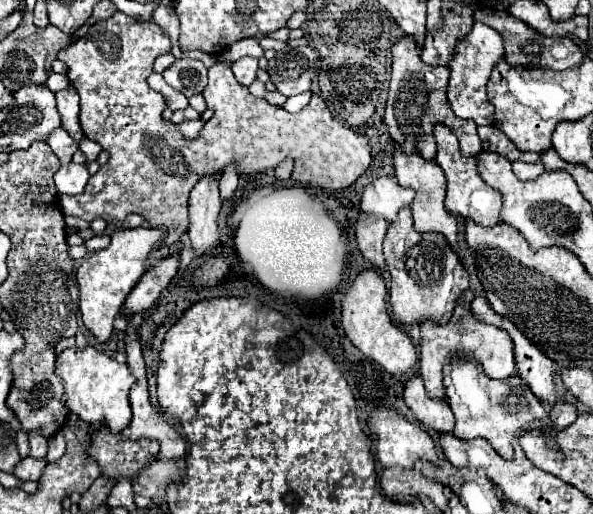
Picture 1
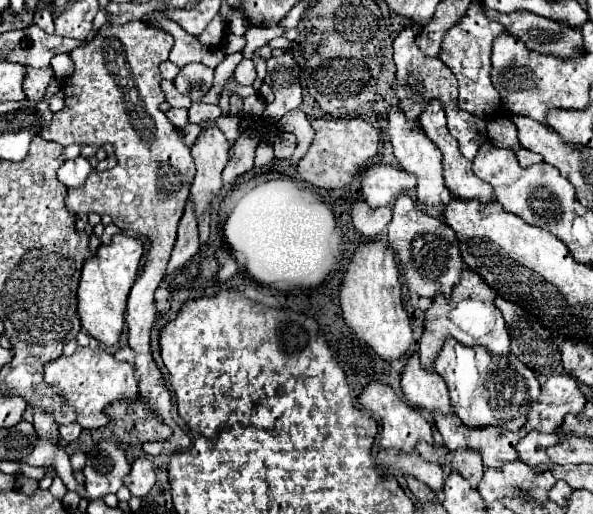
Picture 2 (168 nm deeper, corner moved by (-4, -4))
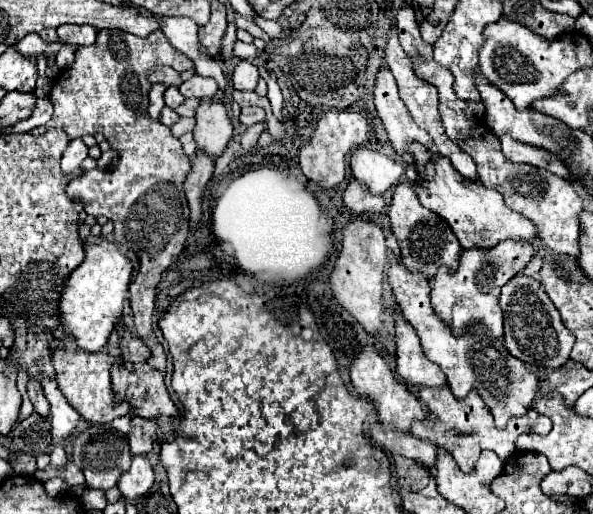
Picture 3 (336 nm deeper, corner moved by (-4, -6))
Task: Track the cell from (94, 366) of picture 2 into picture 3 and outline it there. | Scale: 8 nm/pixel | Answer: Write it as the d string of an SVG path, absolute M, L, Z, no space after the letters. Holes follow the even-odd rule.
M53 351L51 363L55 367L55 379L69 401L69 405L89 423L111 423L117 417L123 417L129 413L129 405L121 403L115 405L113 389L111 389L111 377L109 371L113 365L123 365L121 359L111 357L105 351L99 353L87 353L87 351Z

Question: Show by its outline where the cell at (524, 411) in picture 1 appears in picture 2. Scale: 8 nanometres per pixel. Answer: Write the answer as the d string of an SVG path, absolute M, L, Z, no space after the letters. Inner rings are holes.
M455 339L445 341L437 355L435 371L447 381L453 411L467 427L495 425L507 431L519 431L531 409L529 401L535 401L541 391L537 375L511 353L509 357L493 357L487 349L465 347ZM521 397L525 397L525 401L521 401Z

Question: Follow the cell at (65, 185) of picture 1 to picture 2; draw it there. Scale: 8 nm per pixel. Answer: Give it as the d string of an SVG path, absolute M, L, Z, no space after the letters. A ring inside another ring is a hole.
M79 155L75 159L67 159L59 169L57 169L57 179L65 185L65 187L81 187L85 183L85 179L91 173L91 165L87 161L87 157Z

